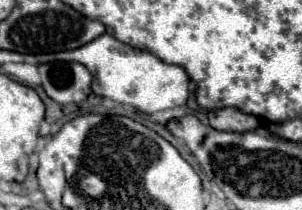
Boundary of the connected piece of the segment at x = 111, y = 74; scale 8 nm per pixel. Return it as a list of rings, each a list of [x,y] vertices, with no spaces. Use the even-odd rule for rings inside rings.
[[[104,33],[96,37],[96,41],[90,41],[88,45],[82,45],[80,49],[72,49],[68,53],[56,53],[56,57],[46,57],[44,61],[76,61],[86,65],[86,69],[92,73],[94,82],[92,92],[108,99],[114,99],[124,105],[132,105],[142,113],[156,113],[174,109],[180,105],[186,105],[188,101],[188,75],[178,65],[162,63],[152,53],[134,49],[126,43],[120,43],[110,33]]]

